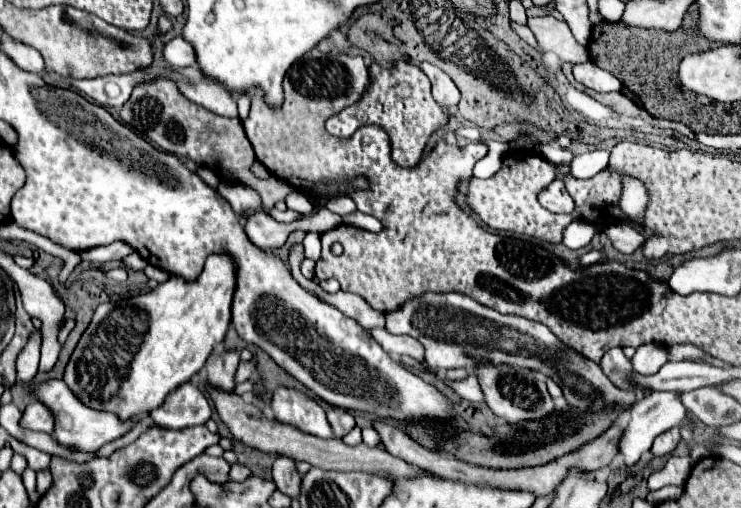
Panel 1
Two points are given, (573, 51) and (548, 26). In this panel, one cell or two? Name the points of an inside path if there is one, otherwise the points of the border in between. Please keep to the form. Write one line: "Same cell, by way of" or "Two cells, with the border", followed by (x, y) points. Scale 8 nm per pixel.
Same cell, by way of (560, 38)

